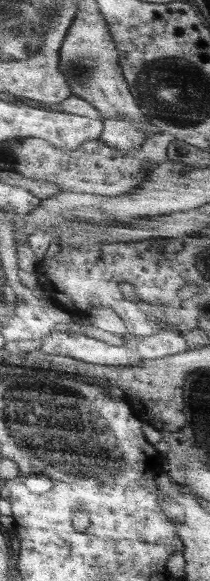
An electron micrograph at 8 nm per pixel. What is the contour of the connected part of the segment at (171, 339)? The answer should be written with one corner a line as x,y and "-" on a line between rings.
162,329
148,337
138,337
128,333
124,338
127,347
148,360
162,359
169,355
190,351
188,341
182,337
180,332
172,330

